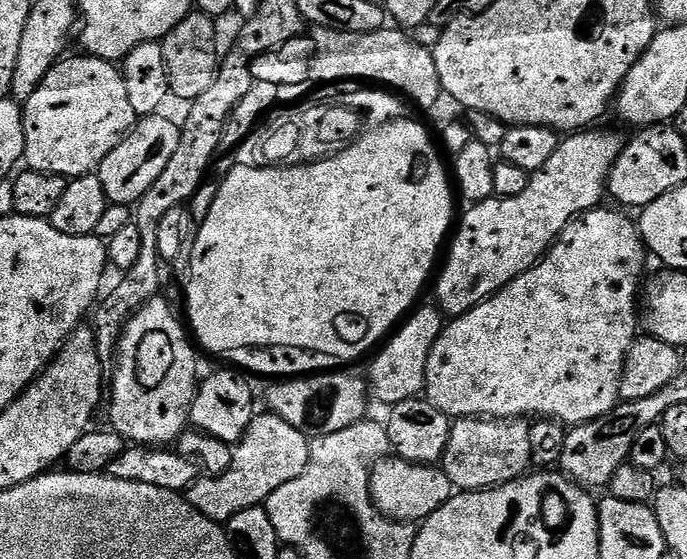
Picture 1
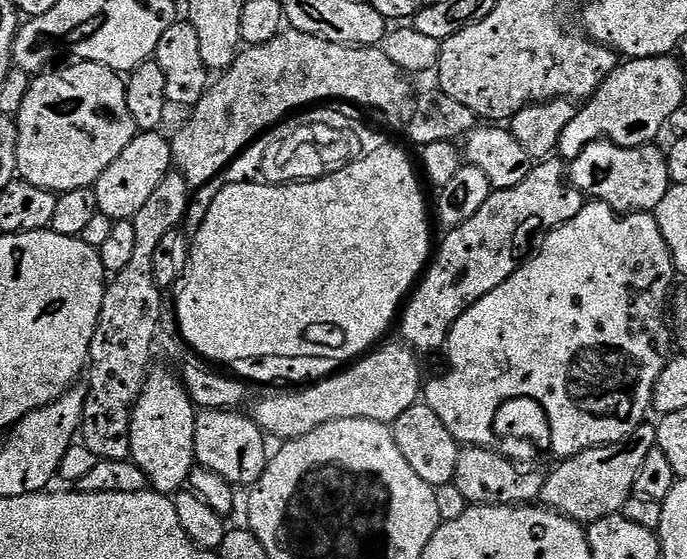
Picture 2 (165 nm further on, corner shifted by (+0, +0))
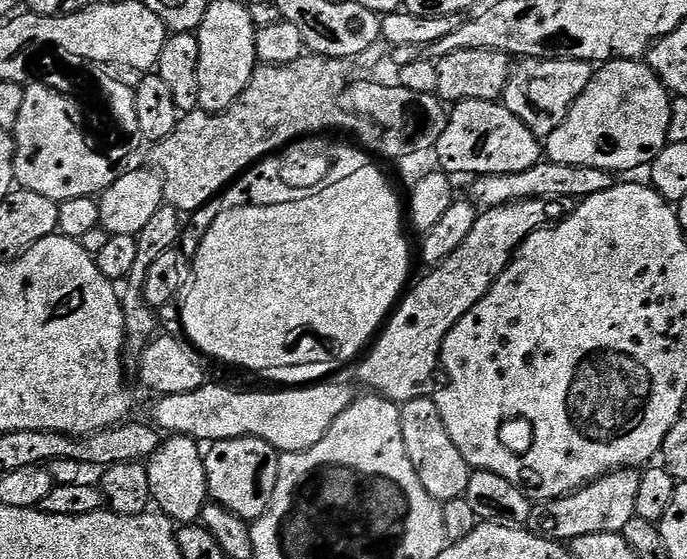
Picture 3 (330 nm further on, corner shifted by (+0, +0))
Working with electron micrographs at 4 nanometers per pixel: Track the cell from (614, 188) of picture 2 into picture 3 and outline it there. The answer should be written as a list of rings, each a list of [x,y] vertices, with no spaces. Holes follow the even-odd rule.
[[[544,158],[541,159],[539,164],[530,166],[530,170],[522,170],[518,174],[494,174],[493,176],[475,177],[471,181],[472,193],[470,193],[470,199],[473,204],[481,209],[497,208],[503,204],[512,204],[516,200],[561,200],[562,198],[570,198],[574,202],[579,202],[586,199],[587,196],[602,194],[602,190],[612,187],[613,183],[613,173],[606,170],[598,170],[594,166],[566,166]]]

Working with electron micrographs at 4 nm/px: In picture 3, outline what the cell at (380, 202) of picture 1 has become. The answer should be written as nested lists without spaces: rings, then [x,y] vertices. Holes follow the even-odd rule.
[[[375,166],[357,170],[350,174],[350,178],[342,178],[342,182],[334,182],[334,186],[326,186],[320,192],[309,194],[300,204],[289,204],[281,208],[263,208],[253,204],[241,208],[225,208],[214,219],[214,224],[207,230],[196,256],[190,260],[190,283],[182,296],[184,332],[205,352],[205,357],[227,357],[227,360],[240,361],[240,364],[253,367],[329,360],[332,356],[348,356],[351,361],[355,361],[381,331],[382,325],[395,309],[409,283],[408,240],[404,237],[404,224],[406,228],[401,197],[400,200],[396,197],[396,192],[392,189],[391,182],[384,177],[383,170]]]

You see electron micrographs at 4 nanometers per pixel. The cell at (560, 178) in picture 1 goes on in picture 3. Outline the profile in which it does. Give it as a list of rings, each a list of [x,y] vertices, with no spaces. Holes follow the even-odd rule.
[[[562,198],[516,200],[512,204],[483,209],[462,246],[458,246],[450,258],[428,270],[416,285],[413,283],[412,292],[410,288],[403,293],[370,351],[355,365],[357,378],[368,387],[365,389],[385,400],[395,400],[401,406],[428,396],[428,383],[435,378],[436,372],[438,376],[441,367],[440,351],[446,334],[450,334],[456,323],[487,294],[490,286],[494,286],[524,239],[549,222],[563,220],[573,207],[573,200]]]

